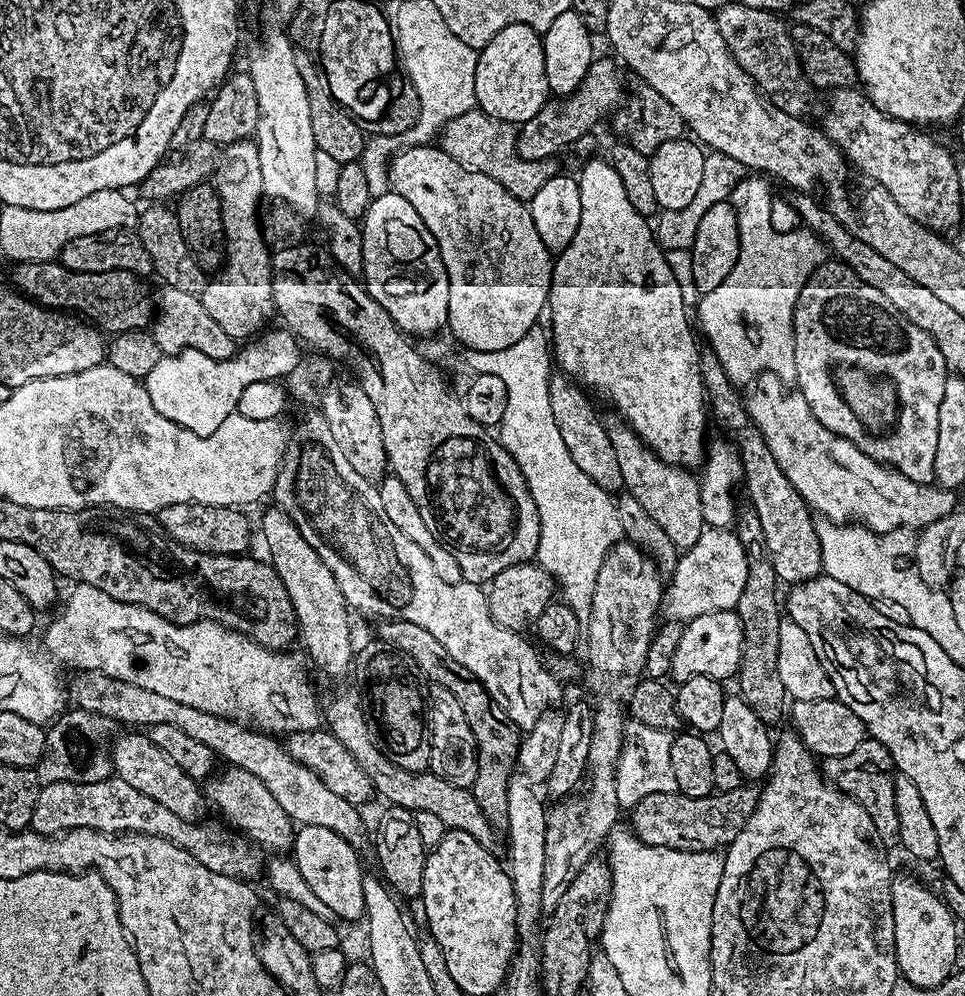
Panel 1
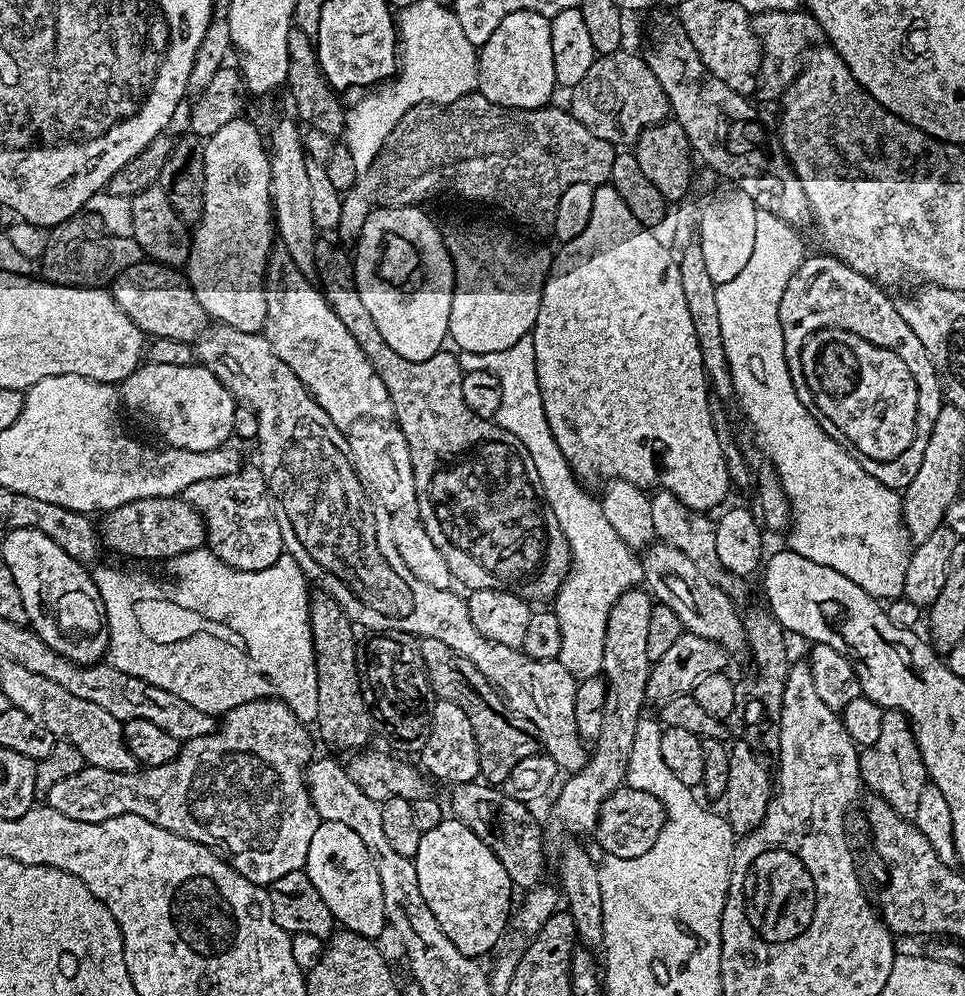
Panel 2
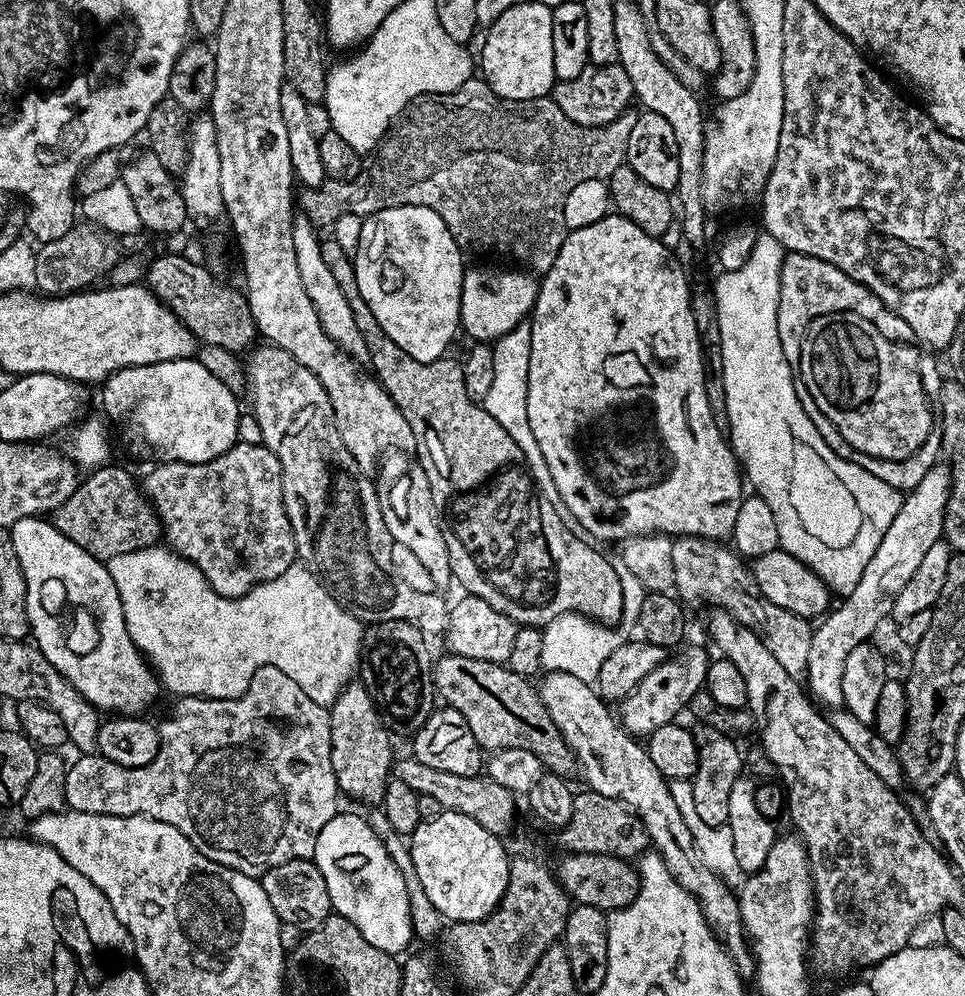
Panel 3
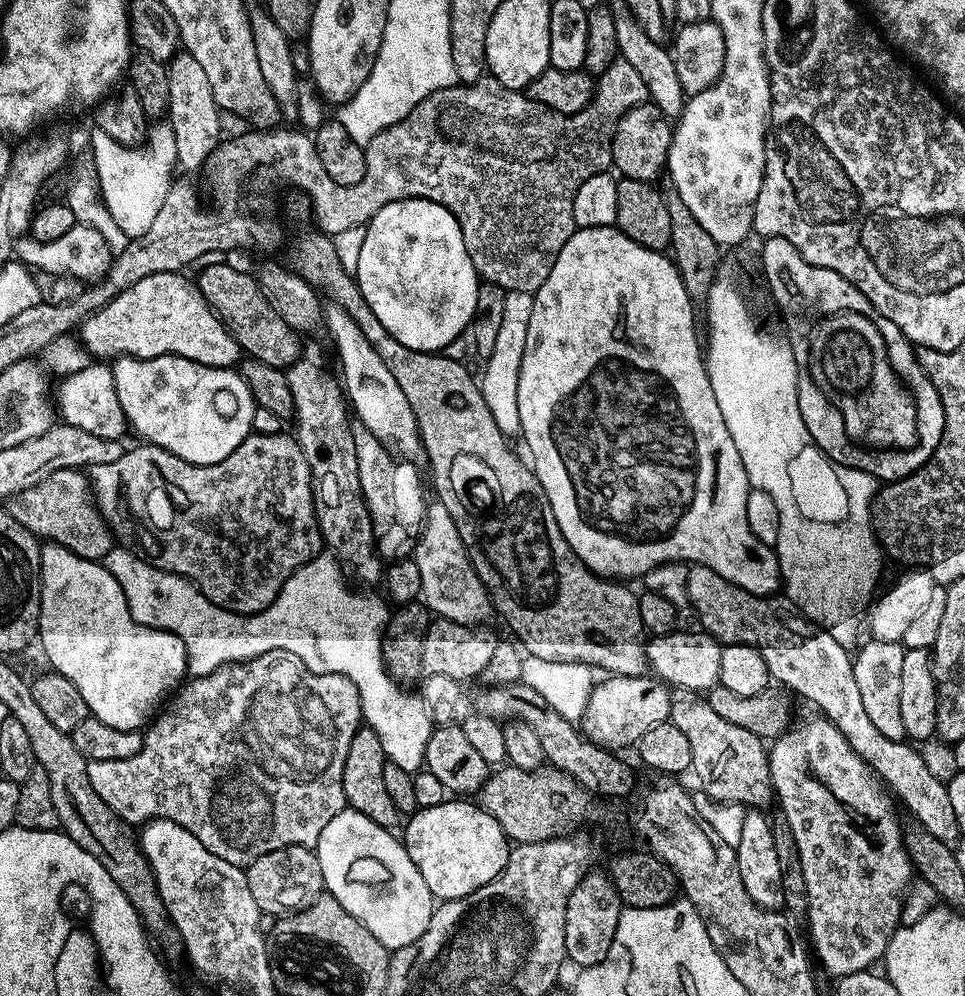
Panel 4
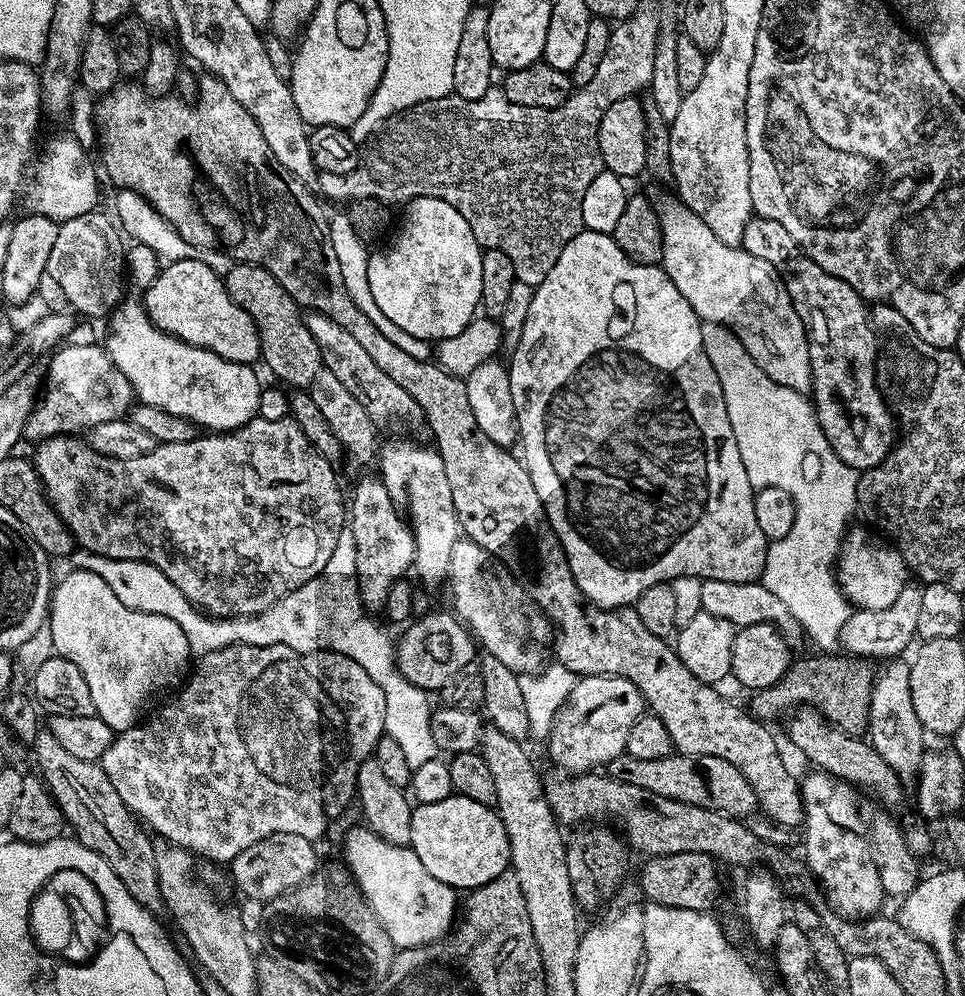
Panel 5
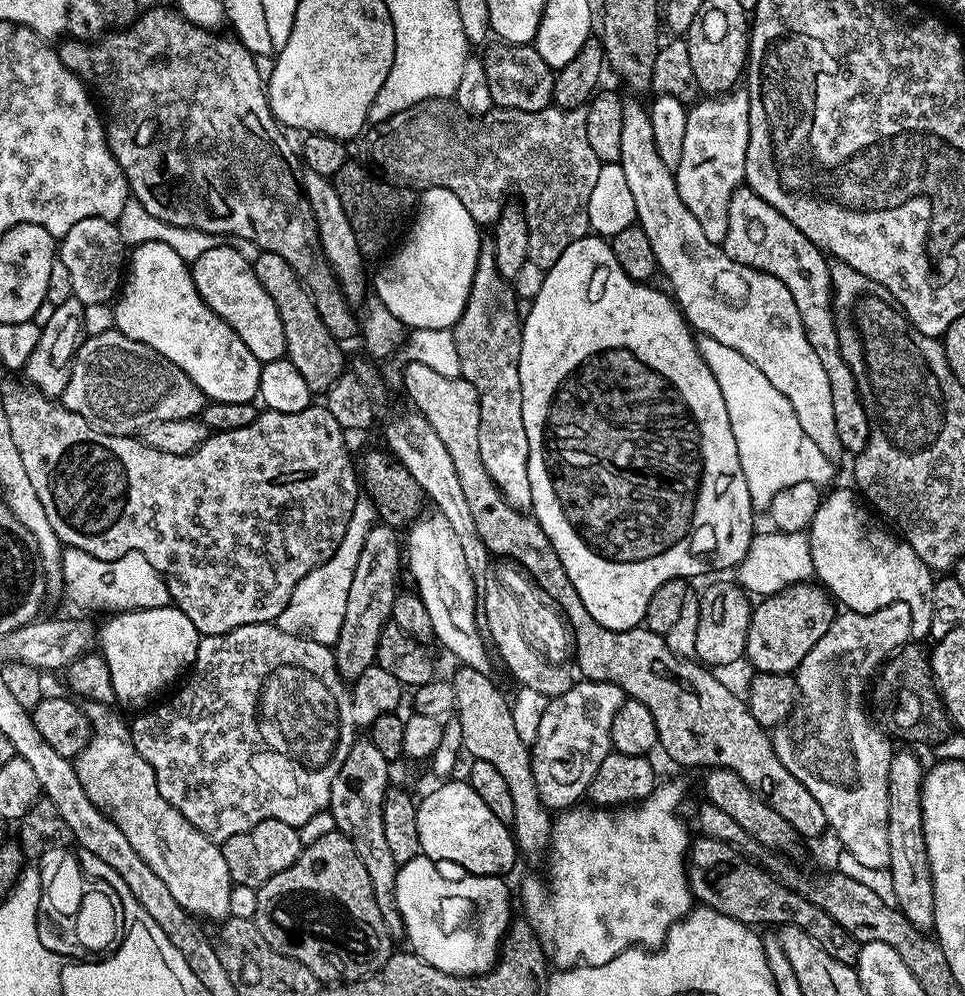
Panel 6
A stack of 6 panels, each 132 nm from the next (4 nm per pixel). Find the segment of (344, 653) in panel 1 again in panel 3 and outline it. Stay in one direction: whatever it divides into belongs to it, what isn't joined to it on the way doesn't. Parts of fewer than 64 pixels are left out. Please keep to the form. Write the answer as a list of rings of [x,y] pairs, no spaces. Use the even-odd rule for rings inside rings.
[[[350,682],[344,693],[330,705],[332,713],[332,750],[330,762],[341,793],[368,806],[383,805],[386,786],[394,772],[393,733],[384,725],[371,694],[363,683]]]

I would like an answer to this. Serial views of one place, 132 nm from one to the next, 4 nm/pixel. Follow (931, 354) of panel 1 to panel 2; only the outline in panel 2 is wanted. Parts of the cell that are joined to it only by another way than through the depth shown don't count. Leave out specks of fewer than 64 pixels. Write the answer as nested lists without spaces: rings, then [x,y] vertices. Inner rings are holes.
[[[831,254],[823,255],[809,255],[802,261],[798,270],[790,278],[790,282],[786,282],[786,290],[782,290],[782,302],[778,306],[784,353],[790,370],[790,378],[794,382],[794,390],[798,394],[802,406],[806,406],[806,410],[810,410],[810,414],[816,419],[818,426],[822,426],[822,430],[826,430],[826,434],[830,434],[830,438],[834,438],[834,442],[838,442],[842,440],[842,434],[830,422],[822,420],[824,414],[812,406],[812,398],[804,386],[804,378],[802,378],[800,364],[798,364],[798,348],[800,348],[804,336],[818,326],[836,324],[844,334],[848,328],[852,328],[878,344],[888,344],[892,348],[898,348],[900,354],[904,354],[906,362],[910,364],[910,368],[914,370],[916,378],[920,380],[920,386],[922,386],[920,388],[922,390],[920,438],[916,438],[918,442],[912,448],[908,448],[902,458],[898,458],[898,464],[874,464],[868,458],[859,458],[860,454],[854,454],[853,458],[860,463],[862,470],[866,470],[878,482],[897,490],[906,489],[910,486],[910,482],[914,482],[914,474],[918,474],[918,469],[922,466],[922,454],[926,454],[926,436],[930,436],[930,430],[934,430],[934,418],[938,418],[942,407],[940,379],[936,375],[926,347],[918,340],[918,335],[914,334],[914,331],[903,320],[902,315],[898,314],[893,297],[888,297],[880,289],[883,287],[877,281],[858,274],[858,270],[846,266]]]

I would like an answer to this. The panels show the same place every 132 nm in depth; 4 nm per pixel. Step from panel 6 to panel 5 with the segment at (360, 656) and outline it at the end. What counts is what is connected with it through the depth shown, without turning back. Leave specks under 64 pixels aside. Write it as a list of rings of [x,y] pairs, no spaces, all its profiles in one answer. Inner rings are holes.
[[[364,476],[356,484],[356,497],[351,497],[350,500],[350,531],[354,534],[354,546],[356,547],[356,583],[360,589],[360,602],[364,605],[365,609],[376,610],[383,609],[384,603],[386,602],[386,594],[390,590],[390,586],[394,586],[394,582],[405,579],[409,575],[410,569],[416,563],[416,543],[414,542],[414,534],[410,531],[409,525],[406,523],[405,517],[396,509],[393,493],[388,491],[386,485],[384,485],[383,479],[376,478],[371,480],[370,477]]]

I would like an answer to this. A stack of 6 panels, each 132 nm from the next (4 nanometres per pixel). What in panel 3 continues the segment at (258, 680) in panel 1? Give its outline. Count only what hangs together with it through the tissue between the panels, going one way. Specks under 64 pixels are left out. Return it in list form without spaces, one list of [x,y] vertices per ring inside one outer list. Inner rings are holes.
[[[153,546],[142,550],[134,550],[130,554],[118,554],[106,563],[110,578],[114,578],[114,586],[118,586],[118,598],[122,598],[122,614],[126,618],[126,630],[130,634],[134,646],[138,646],[140,653],[152,665],[152,671],[160,677],[161,685],[167,691],[169,688],[174,694],[173,697],[209,696],[219,700],[225,700],[226,698],[236,700],[250,686],[250,682],[258,669],[262,666],[274,666],[278,670],[282,670],[282,674],[290,674],[290,678],[294,678],[294,682],[298,682],[298,686],[302,686],[302,690],[306,690],[306,694],[310,698],[314,698],[314,702],[330,706],[344,693],[344,687],[357,675],[360,667],[360,647],[364,644],[365,625],[359,616],[349,612],[340,603],[339,599],[328,591],[320,577],[311,568],[299,562],[292,564],[286,570],[286,574],[282,574],[270,582],[262,582],[258,587],[251,588],[245,596],[239,596],[238,598],[219,596],[210,586],[210,582],[206,582],[202,570],[198,570],[198,566],[194,566],[186,558],[182,558],[167,546]]]

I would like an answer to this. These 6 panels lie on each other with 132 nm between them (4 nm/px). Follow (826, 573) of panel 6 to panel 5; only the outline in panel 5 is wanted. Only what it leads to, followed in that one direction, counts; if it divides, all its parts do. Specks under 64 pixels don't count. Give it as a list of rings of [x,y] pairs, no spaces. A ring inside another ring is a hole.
[[[852,526],[844,533],[836,557],[836,580],[849,604],[857,609],[886,610],[886,606],[890,606],[890,602],[897,600],[898,594],[909,587],[910,569],[897,548],[883,539],[875,540],[871,536],[873,533],[864,528]]]

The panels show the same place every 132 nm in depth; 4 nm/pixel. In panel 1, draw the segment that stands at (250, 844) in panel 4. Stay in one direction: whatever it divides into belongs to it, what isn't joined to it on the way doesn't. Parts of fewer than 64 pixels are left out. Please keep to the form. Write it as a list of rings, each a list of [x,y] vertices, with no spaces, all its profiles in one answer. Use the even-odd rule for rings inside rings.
[[[225,767],[225,772],[220,777],[207,785],[206,796],[216,803],[216,808],[253,844],[268,854],[284,854],[294,844],[294,821],[278,806],[278,798],[270,794],[270,790],[256,778],[241,768]],[[109,778],[102,782],[82,782],[81,784],[78,782],[54,782],[43,785],[38,794],[38,802],[34,802],[34,814],[30,825],[31,831],[43,836],[58,836],[62,832],[73,832],[79,828],[89,828],[109,834],[166,836],[178,845],[186,845],[188,853],[198,862],[202,862],[202,866],[206,866],[206,870],[214,870],[214,874],[234,876],[245,882],[251,881],[253,879],[251,876],[256,876],[259,872],[261,875],[262,860],[260,864],[259,858],[254,853],[247,852],[246,849],[239,848],[236,844],[219,844],[216,840],[196,840],[196,832],[192,827],[191,823],[172,817],[170,810],[166,810],[166,806],[155,804],[150,798],[138,794],[138,790],[134,790],[134,786],[122,782],[119,778]],[[217,779],[217,780],[216,780]],[[216,780],[216,781],[215,781]],[[213,783],[213,784],[212,784]],[[212,784],[212,785],[211,785]]]

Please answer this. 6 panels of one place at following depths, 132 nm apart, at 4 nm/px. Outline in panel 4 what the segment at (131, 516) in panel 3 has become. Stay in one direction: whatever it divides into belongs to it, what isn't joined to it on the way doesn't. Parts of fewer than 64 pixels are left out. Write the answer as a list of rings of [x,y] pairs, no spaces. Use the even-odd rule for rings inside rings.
[[[68,468],[58,470],[50,477],[46,477],[44,481],[38,482],[34,487],[30,489],[22,489],[20,493],[16,496],[12,496],[7,499],[6,501],[6,511],[14,518],[14,522],[18,522],[21,526],[23,526],[26,530],[30,530],[33,536],[39,538],[41,541],[44,542],[51,542],[53,544],[57,544],[58,546],[62,546],[66,550],[70,550],[74,554],[78,554],[78,558],[86,558],[87,560],[94,560],[97,562],[103,561],[104,555],[109,552],[109,550],[114,547],[114,537],[112,535],[112,529],[107,520],[105,520],[104,515],[96,509],[96,502],[92,498],[92,489],[90,487],[90,481],[85,475],[83,471]]]

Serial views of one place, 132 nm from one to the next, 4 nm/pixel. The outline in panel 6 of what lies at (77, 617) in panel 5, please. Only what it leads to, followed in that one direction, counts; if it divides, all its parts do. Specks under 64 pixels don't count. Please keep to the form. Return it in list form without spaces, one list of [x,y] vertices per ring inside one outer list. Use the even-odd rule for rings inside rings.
[[[174,606],[138,608],[134,612],[109,615],[107,619],[98,628],[98,652],[104,657],[110,672],[115,703],[121,709],[147,709],[159,692],[167,693],[191,669],[202,639],[200,632],[194,622]]]

